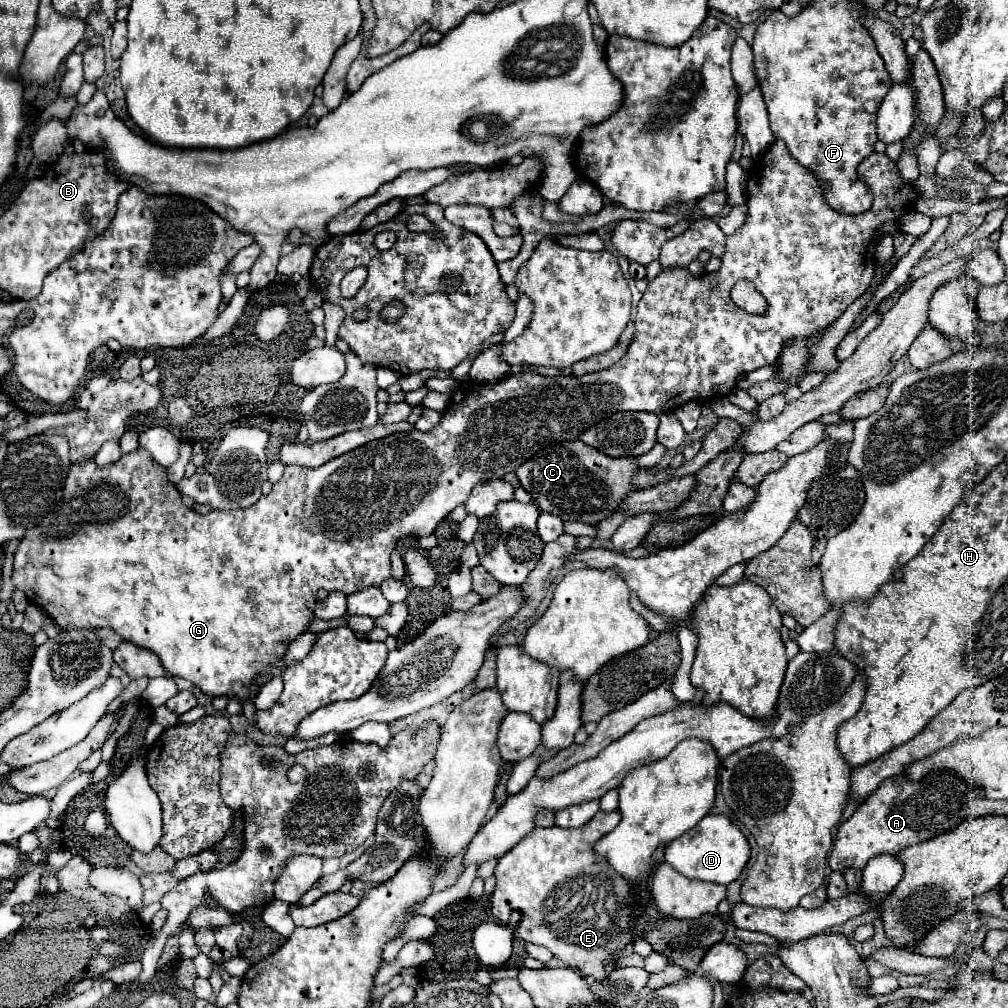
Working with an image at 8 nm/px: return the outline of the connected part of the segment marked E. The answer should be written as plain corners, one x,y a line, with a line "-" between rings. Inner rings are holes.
598,811
584,827
580,829
536,829
528,837
524,837
514,849
510,849
502,859
498,859
498,865
494,869
496,877
496,889
492,893
492,913
500,921
508,921
508,911
516,909
520,911
520,921
516,927
516,935
528,943
538,943
548,947
552,955
556,955
560,961
564,961
570,967
578,967
582,977
592,977
596,981
604,981
610,973
608,963
614,961
614,953
630,943
626,935
632,935
630,917
632,917
632,887
620,877
614,875
614,869
598,855
594,855
592,847
594,843
612,831
616,823
620,821
620,813
604,813

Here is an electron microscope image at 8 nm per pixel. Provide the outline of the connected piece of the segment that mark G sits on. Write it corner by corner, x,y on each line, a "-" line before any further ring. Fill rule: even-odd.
778,139
768,151
764,151
754,161
754,165
750,169
750,179
748,179
748,219
746,219
744,227
738,233
728,237
726,253
722,255
720,271
704,273
698,279
692,277
688,273
688,269
678,269
678,271
676,269
666,269
666,271
660,271
660,275
648,285
646,293
642,295
642,299
638,303
634,339
632,339
632,343
628,347
628,353
616,365
612,365
610,369
602,369
598,373
582,375
582,377
576,377
576,375
544,377
544,375
536,375
536,373
516,373
516,375
510,375
510,377
506,377
506,379
502,379
498,383
466,381
466,385
460,385
452,393
452,401
446,407
442,421
432,431
420,433
420,431
414,429
414,431
408,431
408,433
394,433
390,437
370,441
370,443
366,443
366,445
362,445
362,447
358,447
358,449
354,449
354,451
350,451
346,455
340,455
338,459
332,459
332,461
324,463
318,469
290,465
290,467
286,467
282,479
272,485
270,495
262,495
254,505
250,505
246,509
210,511
206,515
194,513
192,509
188,509
182,503
178,489
174,485
166,483
162,467
158,463
154,463
152,457
148,455
148,451
144,451
144,449
128,453
118,463
112,463
110,467
102,467
102,469
98,469
94,465
94,461
76,463
76,465
70,467
70,473
68,473
68,479
66,479
66,485
64,485
64,495
62,495
62,501
58,505
58,511
54,513
54,519
48,519
48,523
44,521
44,525
46,525
44,529
42,527
34,527
34,529
26,531
26,535
22,537
20,547
16,549
16,557
14,557
12,583
18,589
22,589
32,603
44,607
50,613
50,617
60,625
60,629
66,629
66,627
86,627
86,629
88,627
110,627
120,637
124,637
124,641
132,641
134,645
146,647
152,653
156,653
160,663
162,663
162,667
164,667
164,671
166,671
166,675
188,679
202,693
212,695
212,697
228,695
232,699
238,699
240,703
244,703
246,699
254,699
254,695
258,695
258,687
268,683
272,677
282,675
282,671
286,669
284,655
286,655
286,651
290,647
290,643
298,635
302,635
302,633
306,633
310,629
310,623
314,619
314,605
316,605
318,589
340,589
340,591
344,589
344,595
350,595
350,593
362,591
366,587
380,587
382,581
390,579
390,555
396,549
396,543
404,535
424,537
424,535
434,533
438,523
442,519
446,519
452,509
456,509
460,503
464,503
470,497
472,487
476,487
478,483
486,483
486,481
492,481
492,479
502,479
506,473
514,473
526,459
530,459
544,445
560,443
560,441
574,441
588,427
592,427
594,423
598,423
600,419
608,417
614,411
664,413
664,411
672,411
672,409
676,409
676,407
680,407
680,405
684,405
684,403
688,403
692,399
708,399
708,397
728,395
736,387
736,381
738,381
740,375
750,373
750,371
754,371
758,367
764,367
764,365
772,365
778,359
780,347
782,347
782,343
786,339
812,335
814,331
818,331
818,329
830,325
834,319
838,319
846,311
846,307
850,303
854,303
868,289
868,285
872,281
872,275
874,275
872,251
876,251
876,239
880,239
878,227
882,223
886,223
886,221
898,221
904,213
912,211
914,203
916,203
914,187
900,179
896,165
892,165
892,161
886,155
874,153
874,155
866,157
858,165
858,173
862,173
862,181
870,187
870,191
874,195
874,203
872,203
868,213
862,213
862,215
838,215
838,211
830,211
830,207
826,207
826,199
822,199
822,187
818,187
818,179
814,179
814,173
808,167
802,167
798,161
794,161
794,157
786,151
786,143
782,143
-
742,279
754,283
756,291
762,293
762,297
768,301
768,311
764,315
746,313
744,309
740,309
732,301
730,291
-
398,495
410,495
410,497
406,497
406,501
402,501
402,499
398,499
-
380,511
410,511
410,515
414,515
414,519
410,519
410,515
402,515
402,519
398,519
398,523
386,523
386,527
382,527
382,531
374,531
374,527
380,527

